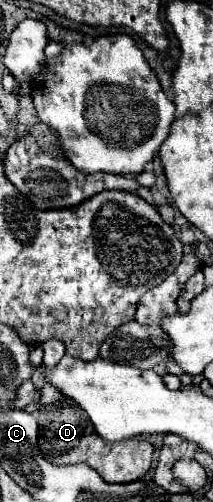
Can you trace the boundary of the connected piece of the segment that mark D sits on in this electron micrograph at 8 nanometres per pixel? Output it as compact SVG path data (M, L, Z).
M59 397L53 405L39 411L39 449L45 459L55 465L85 463L95 469L107 483L131 483L147 475L153 463L153 445L143 439L127 439L105 443L93 429L89 417L67 397Z

